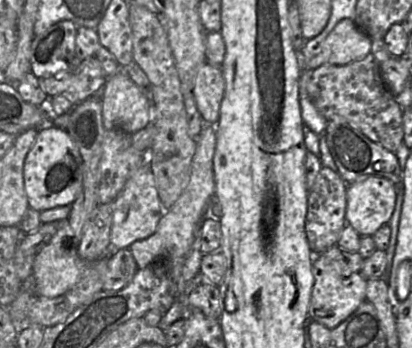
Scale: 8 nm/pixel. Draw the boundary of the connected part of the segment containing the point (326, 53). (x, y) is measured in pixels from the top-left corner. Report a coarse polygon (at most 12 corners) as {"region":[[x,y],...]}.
{"region":[[353,19],[339,21],[307,69],[343,66],[371,54]]}

